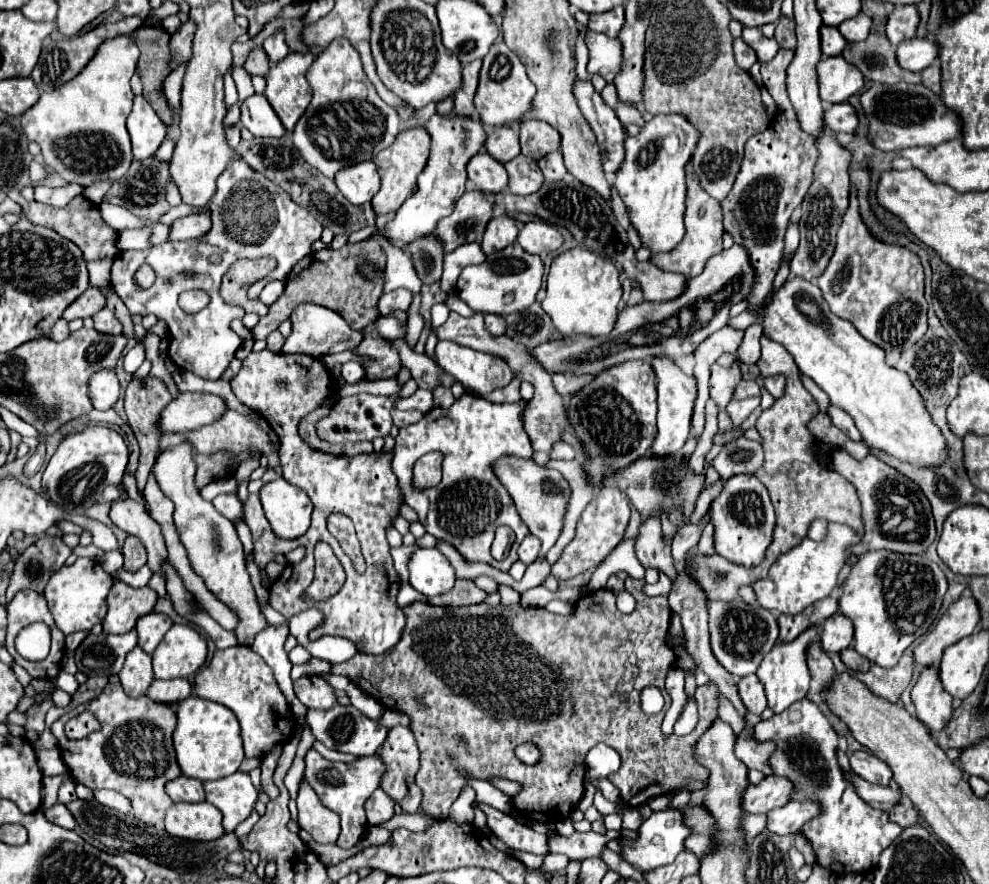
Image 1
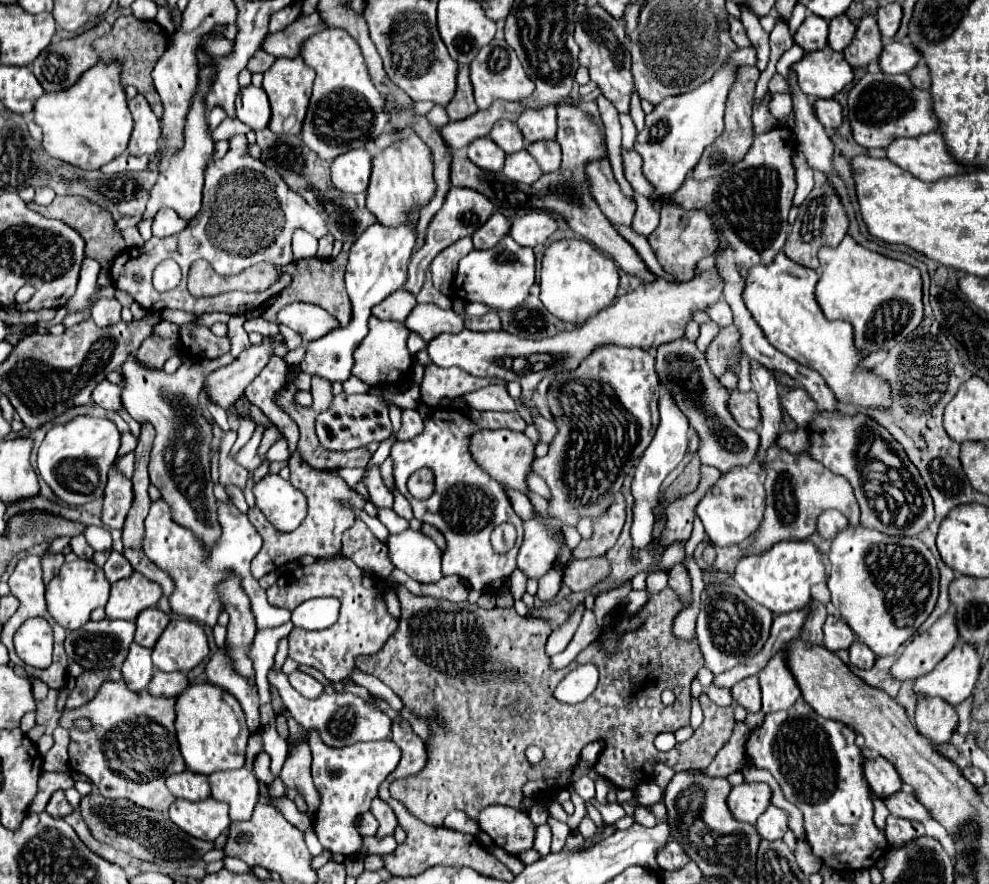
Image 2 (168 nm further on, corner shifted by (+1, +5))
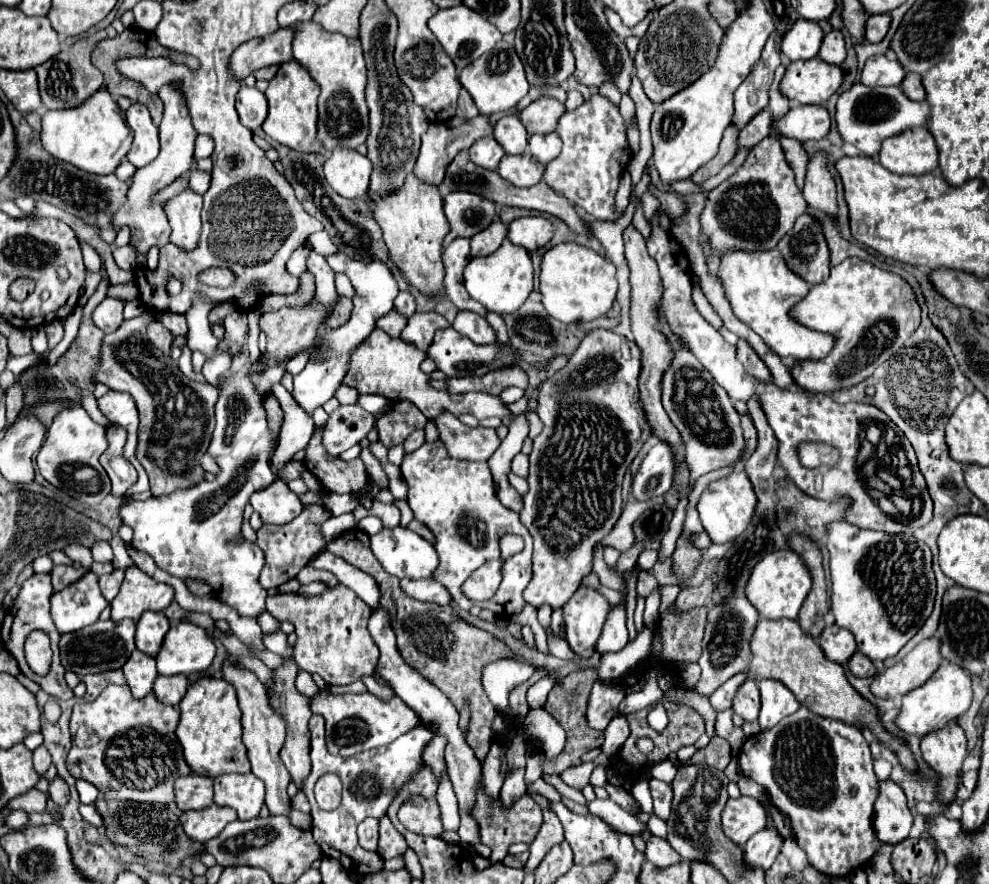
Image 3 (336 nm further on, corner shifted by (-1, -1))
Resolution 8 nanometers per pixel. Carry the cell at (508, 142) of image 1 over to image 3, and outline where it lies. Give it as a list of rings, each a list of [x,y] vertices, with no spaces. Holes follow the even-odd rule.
[[[516,115],[502,117],[494,127],[494,139],[510,155],[520,155],[528,147],[528,133]]]

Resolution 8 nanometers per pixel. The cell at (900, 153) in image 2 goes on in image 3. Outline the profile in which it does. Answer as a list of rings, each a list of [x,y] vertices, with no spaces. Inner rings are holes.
[[[916,129],[916,131],[904,131],[904,135],[896,135],[892,139],[886,139],[882,143],[880,151],[880,163],[896,173],[896,175],[926,175],[934,173],[938,169],[938,149],[932,133],[928,129]]]

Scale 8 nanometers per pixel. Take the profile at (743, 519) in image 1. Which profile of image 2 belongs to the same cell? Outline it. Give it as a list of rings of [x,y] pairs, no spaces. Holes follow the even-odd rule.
[[[734,467],[728,473],[720,475],[720,479],[706,491],[702,501],[696,505],[696,515],[704,523],[706,535],[718,547],[738,545],[746,541],[762,523],[766,507],[766,493],[758,473],[750,467]]]

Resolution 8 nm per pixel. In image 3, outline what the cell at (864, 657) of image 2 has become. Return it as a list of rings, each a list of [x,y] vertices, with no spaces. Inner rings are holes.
[[[854,653],[852,657],[850,657],[850,661],[848,661],[848,667],[850,667],[850,671],[856,675],[856,677],[872,677],[872,675],[876,675],[876,665],[866,657],[866,655],[862,655],[862,653]]]

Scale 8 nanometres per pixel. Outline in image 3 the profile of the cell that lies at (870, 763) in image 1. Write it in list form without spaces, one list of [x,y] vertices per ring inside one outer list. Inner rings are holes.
[[[892,779],[880,781],[880,793],[874,803],[874,829],[882,843],[900,843],[912,827],[912,813],[906,805],[906,795]]]

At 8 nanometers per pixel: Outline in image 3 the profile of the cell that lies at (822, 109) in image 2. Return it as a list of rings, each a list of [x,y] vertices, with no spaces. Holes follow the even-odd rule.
[[[796,105],[776,123],[776,129],[780,135],[794,137],[798,141],[824,139],[830,133],[830,115],[822,105]]]

